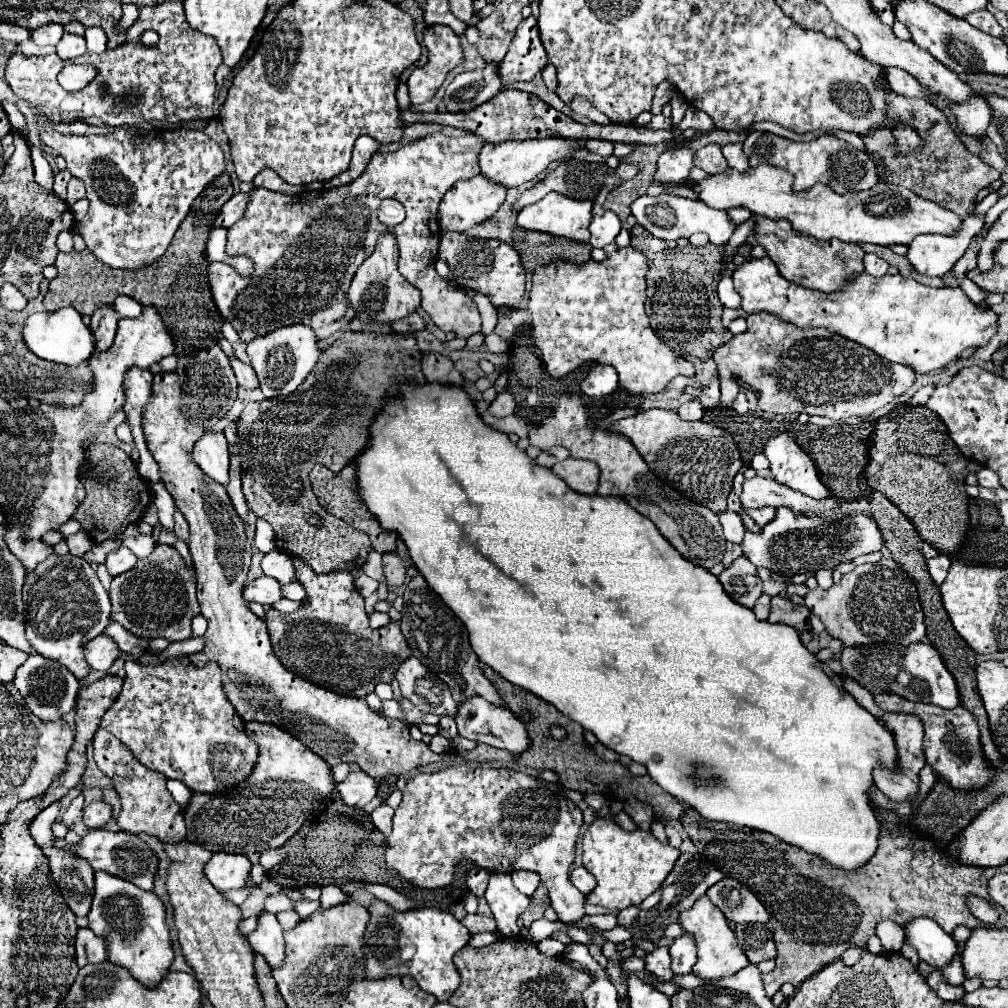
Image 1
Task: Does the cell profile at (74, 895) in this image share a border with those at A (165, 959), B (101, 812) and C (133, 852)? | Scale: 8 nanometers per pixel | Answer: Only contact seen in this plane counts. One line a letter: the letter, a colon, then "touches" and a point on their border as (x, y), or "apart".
A: touches (93, 893)
B: apart
C: touches (78, 856)

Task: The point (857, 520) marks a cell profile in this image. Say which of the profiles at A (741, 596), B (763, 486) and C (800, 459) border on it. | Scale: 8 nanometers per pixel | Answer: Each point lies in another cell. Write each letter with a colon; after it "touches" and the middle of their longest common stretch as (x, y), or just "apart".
A: touches (749, 560)
B: touches (800, 513)
C: apart

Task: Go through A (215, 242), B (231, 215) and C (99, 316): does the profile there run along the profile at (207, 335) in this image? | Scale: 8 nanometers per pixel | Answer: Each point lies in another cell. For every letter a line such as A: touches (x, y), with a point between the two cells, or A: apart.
A: touches (204, 245)
B: touches (218, 211)
C: touches (100, 307)

